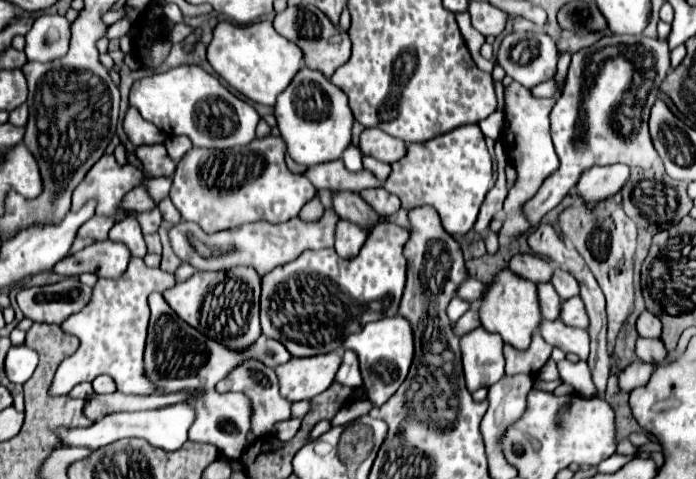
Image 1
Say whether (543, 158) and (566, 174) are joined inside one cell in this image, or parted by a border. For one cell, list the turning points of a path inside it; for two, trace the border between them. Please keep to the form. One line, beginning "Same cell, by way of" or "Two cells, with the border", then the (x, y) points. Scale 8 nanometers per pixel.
Two cells, with the border (531, 198), (541, 188), (545, 179), (555, 173), (560, 167), (560, 161), (550, 134), (549, 119)

